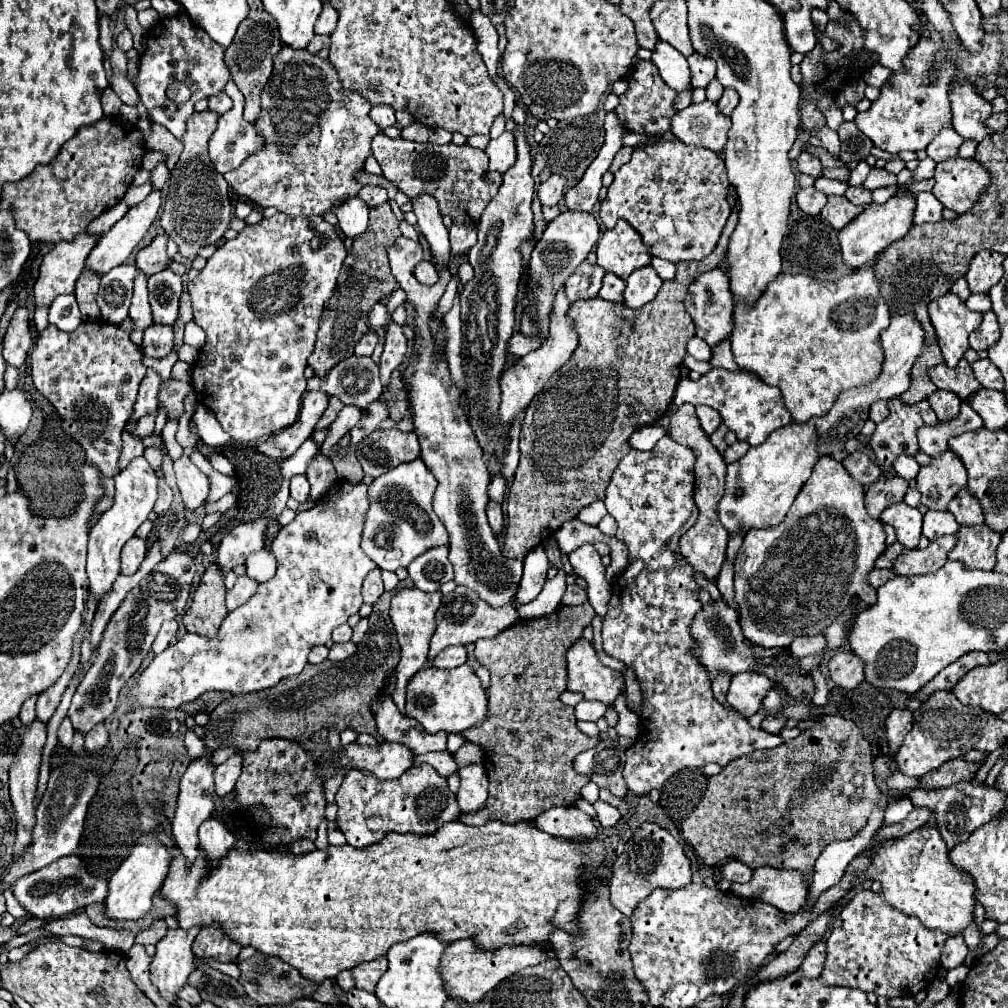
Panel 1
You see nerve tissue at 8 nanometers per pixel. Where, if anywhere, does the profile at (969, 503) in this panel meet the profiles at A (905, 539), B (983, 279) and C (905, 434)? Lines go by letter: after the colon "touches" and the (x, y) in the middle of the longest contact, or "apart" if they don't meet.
A: apart
B: apart
C: apart

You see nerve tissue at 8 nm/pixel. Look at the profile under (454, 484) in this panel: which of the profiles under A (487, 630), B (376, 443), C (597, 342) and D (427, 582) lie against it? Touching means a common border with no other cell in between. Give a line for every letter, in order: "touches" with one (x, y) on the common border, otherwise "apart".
A: touches (484, 600)
B: touches (418, 442)
C: touches (510, 558)
D: touches (450, 561)

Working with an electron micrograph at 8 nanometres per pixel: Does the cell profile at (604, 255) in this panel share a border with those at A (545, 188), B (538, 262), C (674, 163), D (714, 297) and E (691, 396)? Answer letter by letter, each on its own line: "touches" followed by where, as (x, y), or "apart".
A: apart
B: touches (598, 239)
C: touches (635, 231)
D: apart
E: apart

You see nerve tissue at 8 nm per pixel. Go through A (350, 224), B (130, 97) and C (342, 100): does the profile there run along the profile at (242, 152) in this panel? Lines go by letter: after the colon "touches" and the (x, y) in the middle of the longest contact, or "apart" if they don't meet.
A: apart
B: apart
C: touches (253, 152)

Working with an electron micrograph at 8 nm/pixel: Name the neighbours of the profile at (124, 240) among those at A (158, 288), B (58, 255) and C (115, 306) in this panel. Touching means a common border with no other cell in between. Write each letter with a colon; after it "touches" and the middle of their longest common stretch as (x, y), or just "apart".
A: apart
B: touches (90, 252)
C: touches (114, 267)

